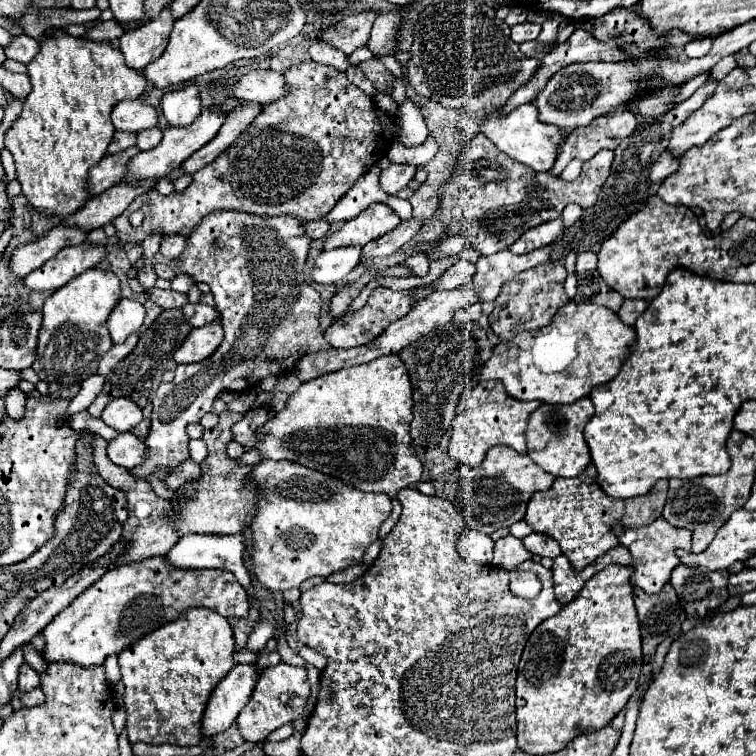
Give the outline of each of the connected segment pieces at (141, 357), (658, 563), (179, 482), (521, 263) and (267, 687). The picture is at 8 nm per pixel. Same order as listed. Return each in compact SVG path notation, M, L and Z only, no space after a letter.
M167 309L163 311L149 327L147 331L141 335L137 347L115 367L105 375L105 385L103 391L95 398L92 404L87 408L87 411L96 418L101 416L101 412L109 402L117 397L129 397L133 391L141 391L143 383L147 379L153 377L155 371L161 369L161 361L171 359L173 353L183 345L183 341L187 339L187 335L191 333L191 325L187 323L187 319L183 317L181 309Z
M663 517L657 519L655 523L647 525L647 527L639 527L639 529L615 529L615 535L619 537L619 543L625 545L633 559L633 585L641 587L647 593L659 593L663 589L663 585L669 581L671 571L681 563L679 557L675 555L677 549L691 549L691 531L687 529L675 529L671 523L667 523Z
M189 459L183 467L179 467L179 471L175 471L175 475L171 475L171 479L167 479L167 487L169 489L179 489L189 481L199 481L201 479L201 467Z
M553 243L547 249L535 249L525 255L513 255L511 251L499 251L491 257L481 257L477 263L477 275L471 287L479 293L479 303L495 301L503 283L513 279L517 273L537 267L539 263L551 261L551 253L563 253L567 243Z
M279 663L275 667L267 667L267 671L261 671L249 703L243 707L243 711L237 717L237 725L243 739L251 743L261 743L269 737L269 733L273 733L281 725L299 719L305 711L309 693L311 693L311 687L307 681L305 667Z

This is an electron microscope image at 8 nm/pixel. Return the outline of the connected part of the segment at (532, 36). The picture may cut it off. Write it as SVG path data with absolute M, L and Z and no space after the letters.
M519 23L519 25L511 27L511 39L515 43L535 41L539 33L541 33L541 25L535 25L535 23Z

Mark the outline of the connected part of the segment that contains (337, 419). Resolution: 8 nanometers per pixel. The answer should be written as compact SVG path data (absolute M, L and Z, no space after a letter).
M385 355L373 359L367 365L349 367L347 371L335 371L335 375L323 375L311 379L295 391L285 409L269 419L259 431L259 451L267 459L287 459L337 477L367 493L385 493L395 499L399 489L411 487L421 479L421 461L411 449L409 423L413 419L413 391L407 367L399 355Z

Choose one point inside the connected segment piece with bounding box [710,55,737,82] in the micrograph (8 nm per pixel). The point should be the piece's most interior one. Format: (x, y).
(718, 72)

